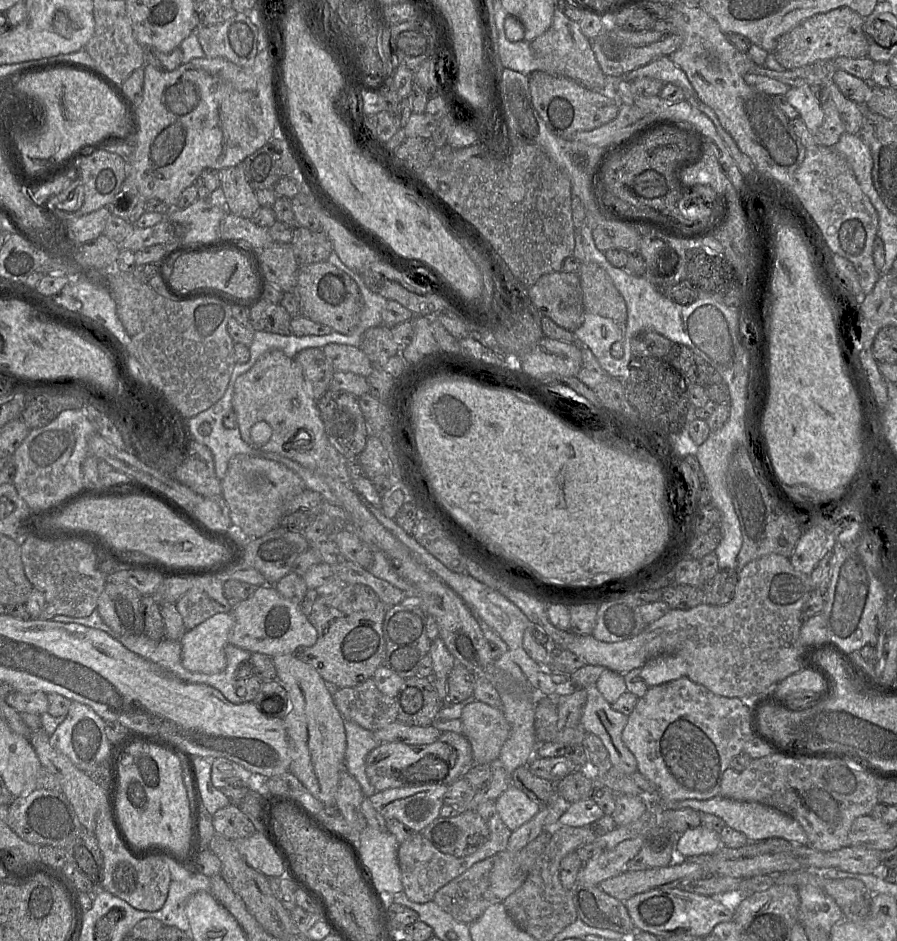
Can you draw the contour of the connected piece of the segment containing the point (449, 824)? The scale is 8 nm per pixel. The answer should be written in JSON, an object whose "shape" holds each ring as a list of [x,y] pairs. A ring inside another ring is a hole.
{"shape":[[[466,809],[454,817],[438,817],[420,833],[440,852],[464,857],[483,845],[489,830],[476,810]]]}

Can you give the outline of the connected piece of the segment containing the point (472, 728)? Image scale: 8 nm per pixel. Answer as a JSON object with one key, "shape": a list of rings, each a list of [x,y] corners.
{"shape":[[[476,700],[464,707],[460,720],[461,734],[472,748],[473,764],[490,764],[499,758],[510,732],[502,709]]]}

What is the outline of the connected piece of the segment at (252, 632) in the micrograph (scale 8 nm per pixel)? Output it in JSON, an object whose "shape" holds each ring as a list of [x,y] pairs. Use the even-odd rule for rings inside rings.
{"shape":[[[274,585],[256,587],[254,593],[231,608],[235,624],[228,636],[228,643],[250,653],[271,657],[292,654],[298,647],[310,647],[317,641],[317,632],[303,613],[299,604],[281,596]]]}

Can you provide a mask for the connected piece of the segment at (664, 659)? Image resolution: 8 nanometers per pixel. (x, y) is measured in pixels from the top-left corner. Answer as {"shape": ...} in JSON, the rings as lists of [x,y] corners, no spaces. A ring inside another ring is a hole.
{"shape":[[[659,655],[641,667],[641,676],[649,688],[687,676],[687,672],[686,661],[677,655]]]}

